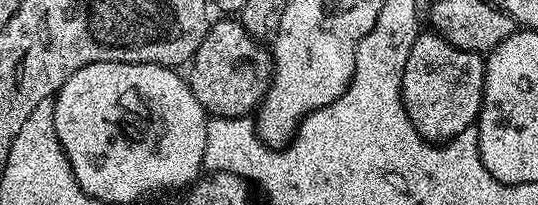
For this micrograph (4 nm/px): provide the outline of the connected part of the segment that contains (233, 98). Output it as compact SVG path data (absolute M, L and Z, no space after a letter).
M219 20L223 21L216 25L214 22L208 28L201 47L197 47L189 62L189 84L197 103L201 103L211 117L245 117L262 102L271 86L275 62L270 48L251 37L242 20Z

